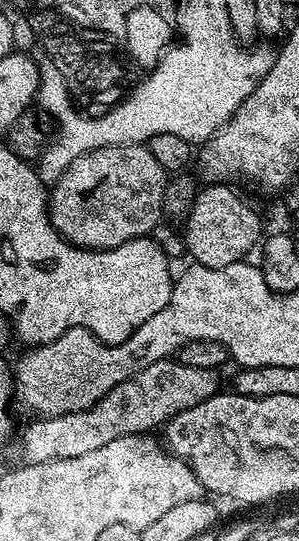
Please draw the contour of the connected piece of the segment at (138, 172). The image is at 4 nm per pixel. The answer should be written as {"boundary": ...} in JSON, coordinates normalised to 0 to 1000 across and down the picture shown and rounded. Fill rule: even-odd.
{"boundary":[[[488,266],[344,270],[324,277],[284,279],[244,294],[237,305],[174,340],[157,388],[177,420],[231,449],[298,462],[391,458],[425,445],[488,440],[512,431],[508,425],[545,401],[542,375],[562,333],[562,318],[508,288]]]}

